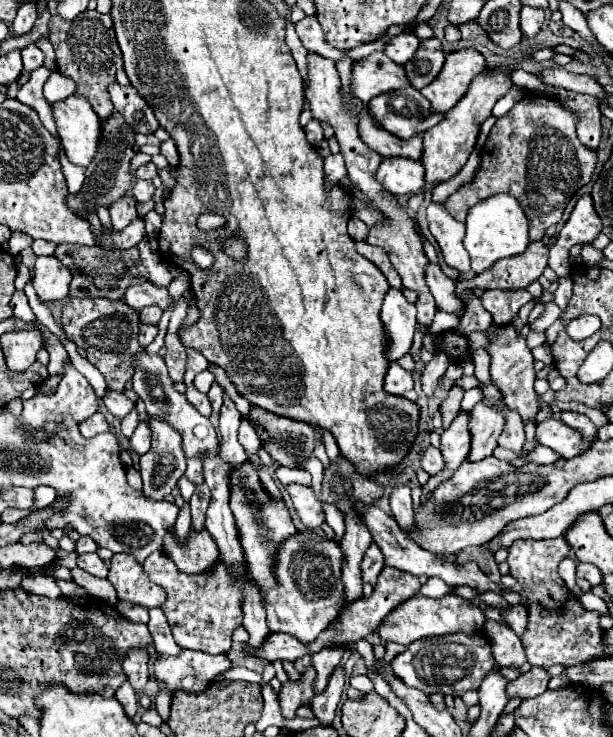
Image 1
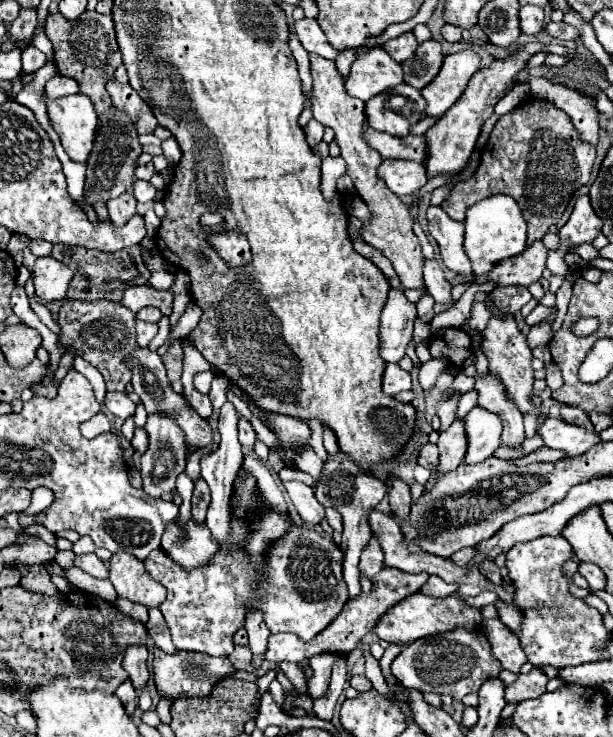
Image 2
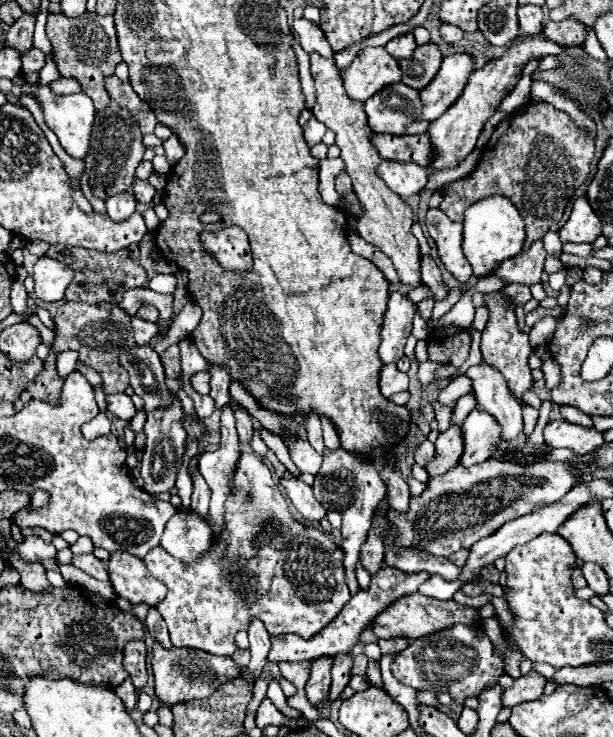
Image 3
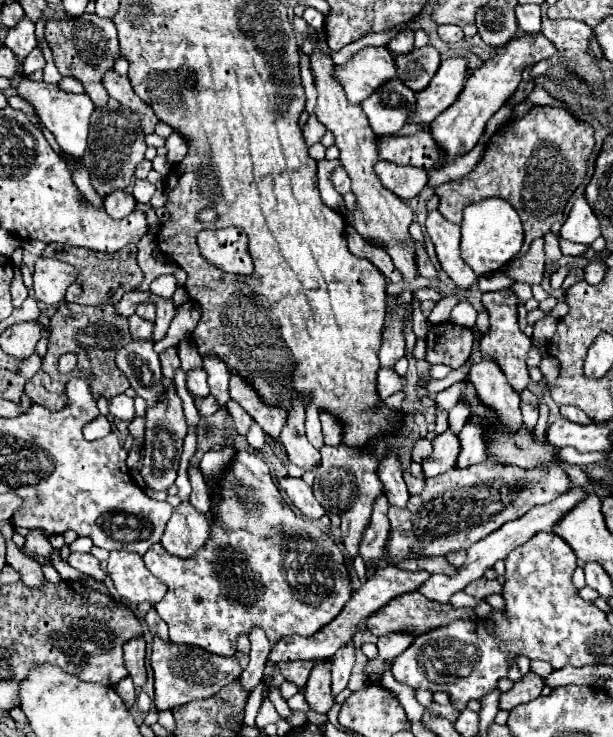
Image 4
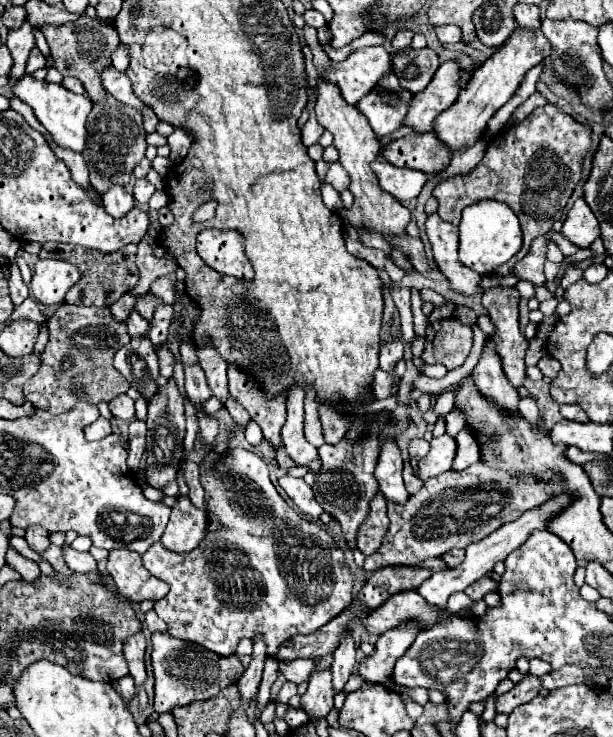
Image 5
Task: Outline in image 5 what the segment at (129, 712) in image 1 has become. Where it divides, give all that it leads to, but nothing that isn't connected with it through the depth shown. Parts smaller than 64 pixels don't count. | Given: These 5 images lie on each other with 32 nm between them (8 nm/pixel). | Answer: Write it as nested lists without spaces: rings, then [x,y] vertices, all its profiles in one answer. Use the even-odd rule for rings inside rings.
[[[122,676],[120,680],[114,682],[114,688],[122,696],[122,700],[126,700],[126,702],[130,702],[134,698],[134,694],[136,694],[136,686],[134,686],[132,676]]]

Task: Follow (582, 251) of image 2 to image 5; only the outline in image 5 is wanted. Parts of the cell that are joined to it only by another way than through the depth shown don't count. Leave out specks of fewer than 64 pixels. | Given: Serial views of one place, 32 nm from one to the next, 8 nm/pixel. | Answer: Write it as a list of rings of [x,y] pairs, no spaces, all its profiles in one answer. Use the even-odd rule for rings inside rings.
[[[552,230],[548,236],[556,242],[556,246],[560,248],[560,252],[562,252],[564,256],[570,256],[570,254],[574,254],[574,252],[580,250],[580,248],[576,248],[576,246],[572,246],[572,244],[570,244],[570,242],[560,234],[560,232],[554,232],[554,230]]]

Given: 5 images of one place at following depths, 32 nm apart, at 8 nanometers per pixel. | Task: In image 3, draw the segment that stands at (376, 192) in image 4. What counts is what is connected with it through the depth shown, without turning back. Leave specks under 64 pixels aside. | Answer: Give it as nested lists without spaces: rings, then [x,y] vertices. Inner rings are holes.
[[[310,54],[310,64],[312,64],[312,76],[314,76],[314,82],[316,82],[316,106],[314,106],[314,116],[318,122],[322,122],[326,128],[330,128],[334,134],[336,134],[336,146],[340,148],[340,158],[344,160],[344,166],[346,166],[346,172],[348,176],[352,178],[352,190],[356,192],[358,200],[360,200],[360,206],[362,206],[361,216],[354,216],[356,219],[356,232],[370,244],[374,244],[376,248],[380,248],[384,254],[388,254],[394,262],[394,268],[402,280],[402,284],[408,284],[408,286],[416,286],[420,282],[420,248],[418,248],[418,240],[412,236],[410,232],[410,226],[414,222],[414,212],[412,208],[400,198],[396,196],[394,192],[390,192],[384,182],[376,176],[376,166],[380,164],[380,156],[376,152],[376,148],[370,144],[370,128],[368,128],[368,118],[364,116],[364,108],[362,108],[362,102],[352,102],[346,92],[344,92],[344,86],[342,86],[342,80],[338,76],[338,68],[334,64],[332,58],[324,58],[320,54]]]

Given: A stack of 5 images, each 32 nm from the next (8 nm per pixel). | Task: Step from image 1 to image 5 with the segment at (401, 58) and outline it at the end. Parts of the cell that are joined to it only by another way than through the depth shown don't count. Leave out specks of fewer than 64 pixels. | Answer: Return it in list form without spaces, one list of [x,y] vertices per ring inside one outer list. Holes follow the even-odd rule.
[[[398,30],[396,34],[394,34],[394,40],[392,40],[392,46],[394,46],[394,50],[406,50],[406,48],[410,48],[410,42],[412,42],[412,36],[414,36],[414,32],[410,32],[410,30]]]

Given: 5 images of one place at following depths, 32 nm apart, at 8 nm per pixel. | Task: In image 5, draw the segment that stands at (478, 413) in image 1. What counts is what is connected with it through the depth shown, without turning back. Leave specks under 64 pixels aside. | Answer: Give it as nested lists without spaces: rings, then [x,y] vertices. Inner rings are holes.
[[[464,428],[456,436],[456,458],[452,462],[452,470],[460,472],[460,470],[464,470],[476,462],[480,462],[480,446],[478,446],[472,430]]]

